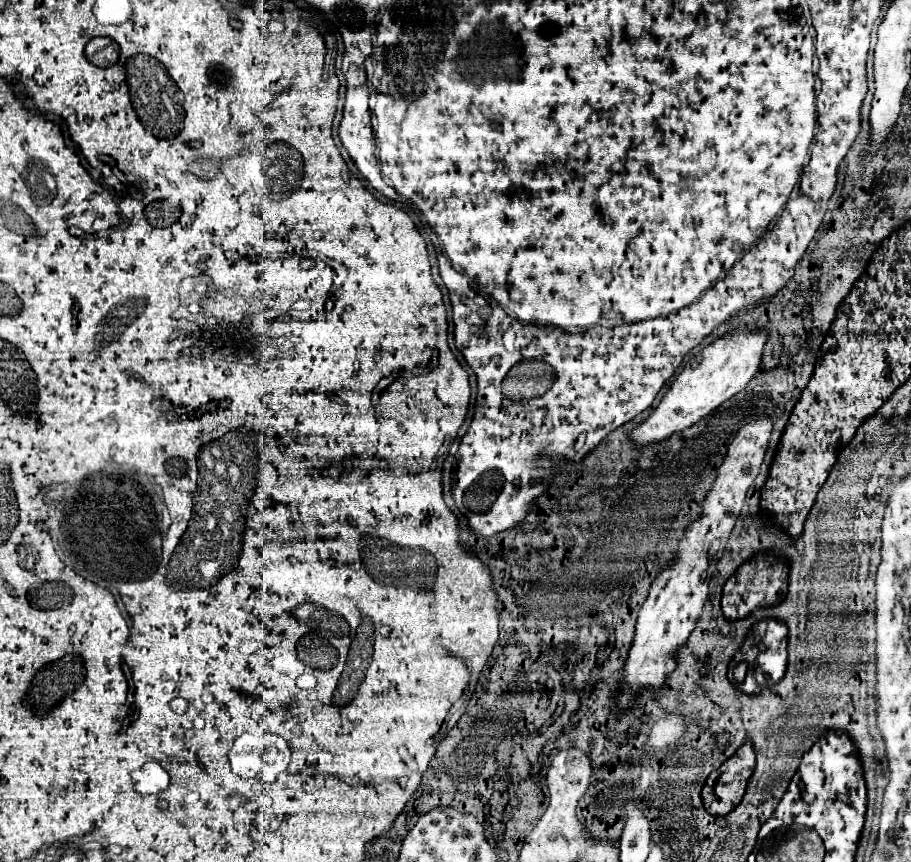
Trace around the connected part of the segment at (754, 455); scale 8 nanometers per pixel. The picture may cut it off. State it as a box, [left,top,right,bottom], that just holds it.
[618,419,772,711]

